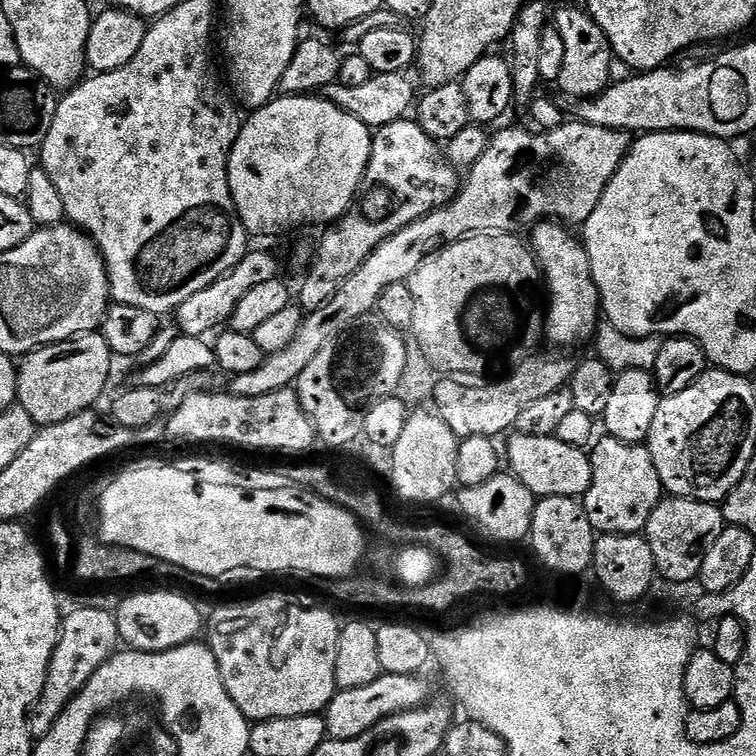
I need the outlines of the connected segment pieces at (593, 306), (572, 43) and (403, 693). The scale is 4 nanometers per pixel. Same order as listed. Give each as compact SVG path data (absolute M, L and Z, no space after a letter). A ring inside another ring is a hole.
M540 222L530 232L532 254L540 265L546 284L548 280L548 321L544 324L544 332L549 342L557 344L560 350L568 350L579 340L591 341L602 320L600 292L592 277L588 251L577 237L575 240L567 231L571 232L563 223Z
M583 7L560 8L554 12L554 27L562 36L562 46L566 54L562 57L562 74L558 87L576 102L583 102L604 91L612 80L610 66L613 62L612 47L606 34L597 26L596 21L588 15Z
M380 675L370 686L358 686L358 690L337 691L323 713L328 727L328 736L334 740L349 740L366 734L378 722L390 718L399 712L409 712L423 708L429 703L428 684L423 675L419 676L385 676Z

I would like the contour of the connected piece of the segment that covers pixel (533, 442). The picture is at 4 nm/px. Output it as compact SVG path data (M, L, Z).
M512 434L507 437L506 464L511 475L517 476L537 498L545 496L570 496L583 498L586 490L590 490L592 481L592 458L583 448L566 446L556 435L554 436L522 436Z

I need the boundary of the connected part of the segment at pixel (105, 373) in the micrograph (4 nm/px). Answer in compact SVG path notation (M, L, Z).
M99 331L85 332L73 340L63 340L57 344L47 344L44 348L36 348L27 353L18 364L18 404L26 414L30 414L33 424L47 426L66 422L66 418L74 418L80 412L87 412L100 400L100 395L108 388L108 379L112 376L112 360L114 353Z

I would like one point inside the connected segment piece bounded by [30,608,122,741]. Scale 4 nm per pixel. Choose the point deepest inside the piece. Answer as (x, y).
(89, 637)

